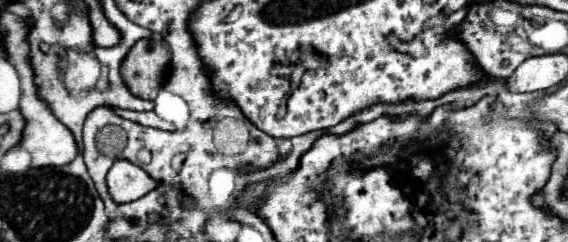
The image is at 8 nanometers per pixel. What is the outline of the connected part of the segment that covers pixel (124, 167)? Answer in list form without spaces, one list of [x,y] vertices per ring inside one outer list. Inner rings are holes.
[[[118,159],[106,175],[106,185],[116,203],[130,203],[146,195],[146,191],[152,191],[154,179],[150,179],[150,175],[146,175],[146,171],[142,171],[138,165]]]

